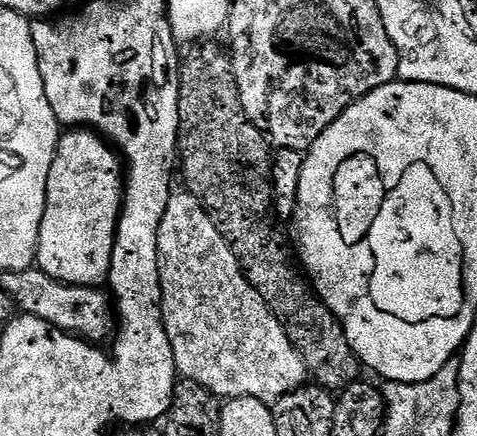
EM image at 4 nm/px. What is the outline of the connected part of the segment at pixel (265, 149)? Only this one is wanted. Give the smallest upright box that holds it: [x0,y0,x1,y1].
[179,42,363,390]

